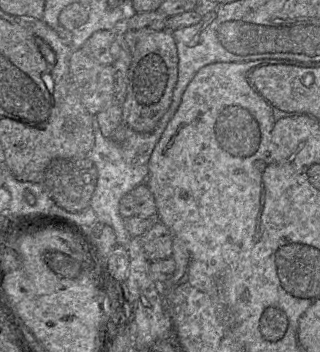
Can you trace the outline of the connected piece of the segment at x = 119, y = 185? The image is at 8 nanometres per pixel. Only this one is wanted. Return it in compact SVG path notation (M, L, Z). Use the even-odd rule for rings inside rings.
M96 117L93 119L94 146L89 153L89 158L97 169L97 182L90 200L90 206L97 216L97 222L110 226L116 236L116 243L127 250L131 236L125 227L125 219L119 213L120 200L129 194L135 187L145 183L149 174L149 160L154 146L144 138L135 136L133 130L128 130L126 139L122 143L116 143L101 133Z

